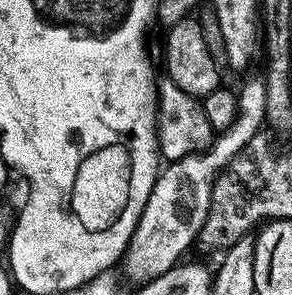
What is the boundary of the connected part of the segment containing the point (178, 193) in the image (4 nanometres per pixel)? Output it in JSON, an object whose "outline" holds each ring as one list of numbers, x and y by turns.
{"outline":[[261,76,250,77,243,83,242,89,237,90,237,94,238,114,232,123,232,127,228,127,222,133,217,134,211,141,210,146,202,150,201,153,193,153,179,161,169,162,154,180,154,190,140,215,138,226,130,240,128,261,130,257,130,265,134,272,146,275,145,277,159,277,169,269,173,269,185,258,182,256,189,251,190,244,193,241,197,242,202,236,202,228,210,214,214,184,218,176,228,167,228,163,232,163,234,156,250,142,252,135,263,132,264,126,267,124,266,108,268,107,268,91,266,90,265,80]]}

